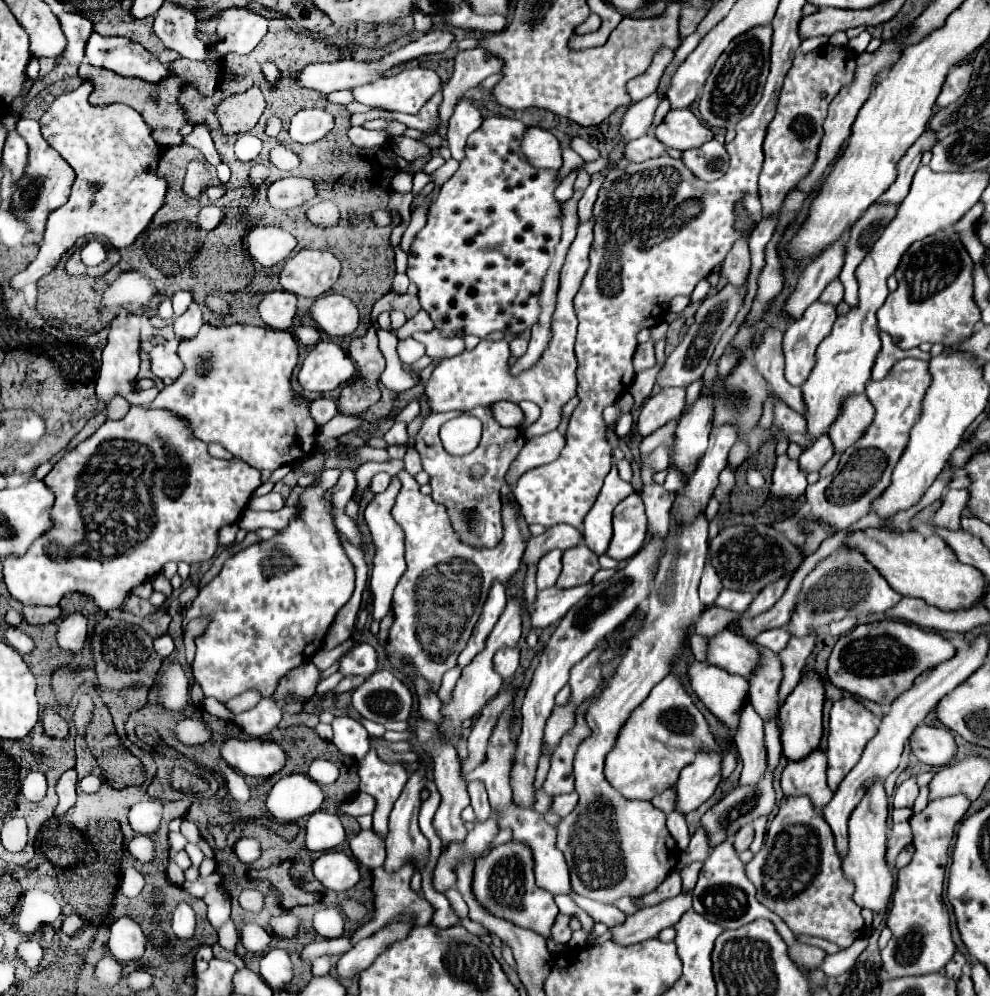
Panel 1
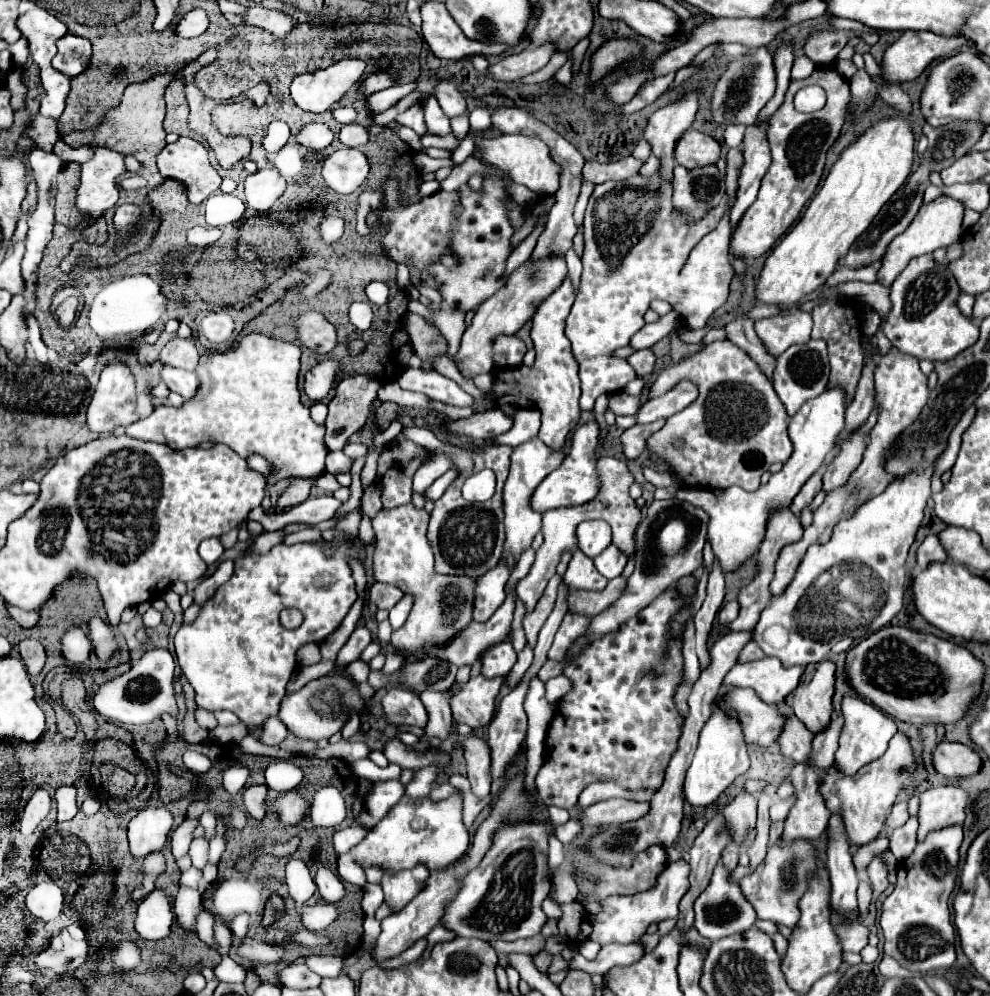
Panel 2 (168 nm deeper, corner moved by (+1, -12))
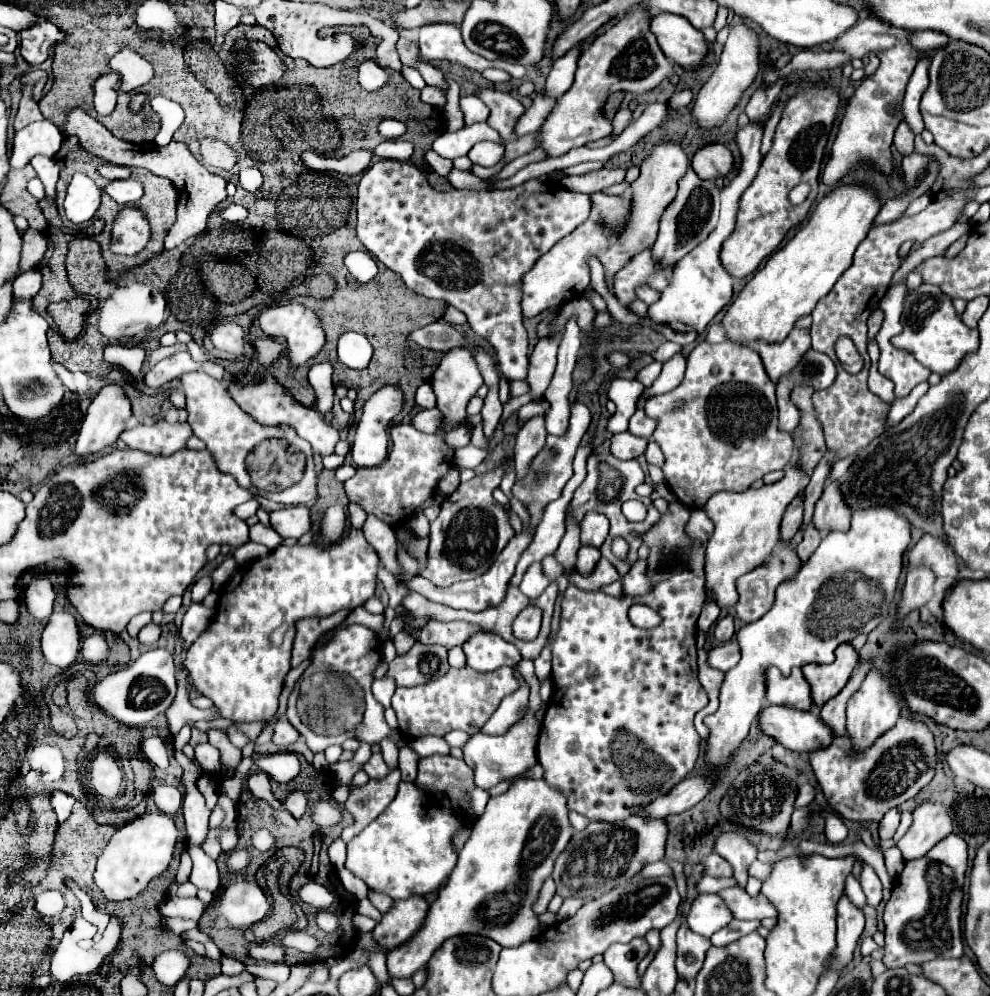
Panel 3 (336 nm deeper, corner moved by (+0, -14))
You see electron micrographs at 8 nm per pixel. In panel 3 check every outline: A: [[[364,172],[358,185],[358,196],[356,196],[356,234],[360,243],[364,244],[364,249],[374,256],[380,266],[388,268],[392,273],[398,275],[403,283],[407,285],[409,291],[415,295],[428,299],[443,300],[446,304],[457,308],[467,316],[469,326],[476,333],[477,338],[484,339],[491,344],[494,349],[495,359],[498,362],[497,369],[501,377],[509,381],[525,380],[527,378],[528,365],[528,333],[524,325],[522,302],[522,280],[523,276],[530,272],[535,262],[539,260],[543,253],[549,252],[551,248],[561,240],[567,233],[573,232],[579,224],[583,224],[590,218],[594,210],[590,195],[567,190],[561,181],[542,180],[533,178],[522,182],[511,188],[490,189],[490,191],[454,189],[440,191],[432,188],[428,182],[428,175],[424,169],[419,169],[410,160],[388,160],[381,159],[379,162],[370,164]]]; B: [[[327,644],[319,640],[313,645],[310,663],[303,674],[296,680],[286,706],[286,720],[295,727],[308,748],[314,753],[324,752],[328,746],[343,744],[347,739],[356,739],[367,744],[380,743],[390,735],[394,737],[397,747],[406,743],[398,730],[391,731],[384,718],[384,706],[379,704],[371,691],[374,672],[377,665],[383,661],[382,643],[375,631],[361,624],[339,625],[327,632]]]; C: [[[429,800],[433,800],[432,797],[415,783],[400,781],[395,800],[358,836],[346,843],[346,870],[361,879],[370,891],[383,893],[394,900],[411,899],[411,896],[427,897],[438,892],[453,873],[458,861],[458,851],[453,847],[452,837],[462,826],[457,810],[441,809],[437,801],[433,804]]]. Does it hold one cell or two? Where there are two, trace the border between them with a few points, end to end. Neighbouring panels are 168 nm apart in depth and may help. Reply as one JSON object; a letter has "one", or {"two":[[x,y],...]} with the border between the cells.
{"A":"one","B":"one","C":"one"}

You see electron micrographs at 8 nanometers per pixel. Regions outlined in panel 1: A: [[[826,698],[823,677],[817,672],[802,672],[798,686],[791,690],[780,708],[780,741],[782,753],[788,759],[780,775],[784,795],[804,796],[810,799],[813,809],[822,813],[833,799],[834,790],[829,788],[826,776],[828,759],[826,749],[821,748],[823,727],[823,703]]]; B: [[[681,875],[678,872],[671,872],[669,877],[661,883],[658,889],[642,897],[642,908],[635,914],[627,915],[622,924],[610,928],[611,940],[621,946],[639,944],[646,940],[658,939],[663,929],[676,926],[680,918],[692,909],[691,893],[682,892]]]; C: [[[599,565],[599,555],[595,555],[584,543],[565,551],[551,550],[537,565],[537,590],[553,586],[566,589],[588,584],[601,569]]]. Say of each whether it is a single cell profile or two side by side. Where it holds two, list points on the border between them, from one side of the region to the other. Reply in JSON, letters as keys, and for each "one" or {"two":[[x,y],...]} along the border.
{"A":{"two":[[819,747],[815,747],[804,757],[788,761]]},"B":{"two":[[682,892],[664,899],[656,905],[642,907]]},"C":{"two":[[564,551],[561,556],[561,569],[555,583],[556,585]]}}

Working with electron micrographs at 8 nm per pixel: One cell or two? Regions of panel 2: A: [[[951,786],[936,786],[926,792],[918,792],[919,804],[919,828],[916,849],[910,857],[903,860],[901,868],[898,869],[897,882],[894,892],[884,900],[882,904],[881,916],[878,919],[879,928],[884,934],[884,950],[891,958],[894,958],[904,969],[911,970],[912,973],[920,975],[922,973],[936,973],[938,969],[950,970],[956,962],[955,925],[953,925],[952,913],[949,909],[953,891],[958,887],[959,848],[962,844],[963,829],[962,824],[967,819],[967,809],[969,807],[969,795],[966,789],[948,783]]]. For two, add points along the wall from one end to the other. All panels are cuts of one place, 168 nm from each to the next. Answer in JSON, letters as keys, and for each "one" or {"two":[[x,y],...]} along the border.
{"A":{"two":[[961,825],[955,823],[932,829],[919,841]]}}

